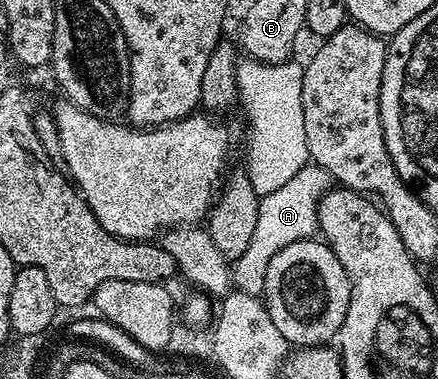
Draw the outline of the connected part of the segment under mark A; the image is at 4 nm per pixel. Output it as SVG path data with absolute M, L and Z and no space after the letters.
M309 163L304 166L302 171L298 171L298 175L294 175L294 179L288 180L283 187L278 187L278 191L270 191L270 195L260 198L258 224L254 226L254 235L250 238L250 247L246 247L246 251L242 251L242 255L238 255L238 259L231 262L230 265L231 284L234 286L235 292L263 298L266 287L266 267L270 267L270 259L274 259L274 255L278 255L278 251L282 251L282 247L290 247L290 243L307 241L317 236L320 227L318 207L320 201L328 193L328 190L333 188L333 185L331 175L321 165Z

